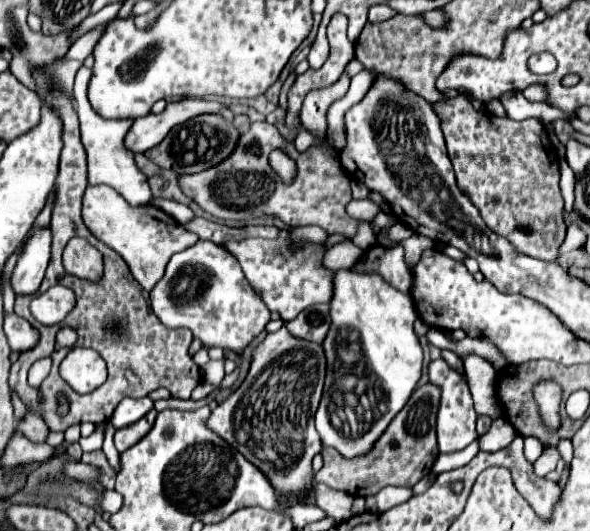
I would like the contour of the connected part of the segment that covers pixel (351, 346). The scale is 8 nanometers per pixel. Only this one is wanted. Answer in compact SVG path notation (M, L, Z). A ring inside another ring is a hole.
M337 269L333 277L333 297L329 303L331 327L323 341L327 357L327 381L321 405L315 415L315 425L323 445L335 447L343 457L351 459L371 451L371 445L383 435L391 419L409 401L423 367L423 349L413 331L417 319L415 303L409 295L391 287L375 273L359 273L355 269ZM345 365L357 365L359 371L375 377L375 407L369 427L333 427L329 417L329 389L337 371Z

